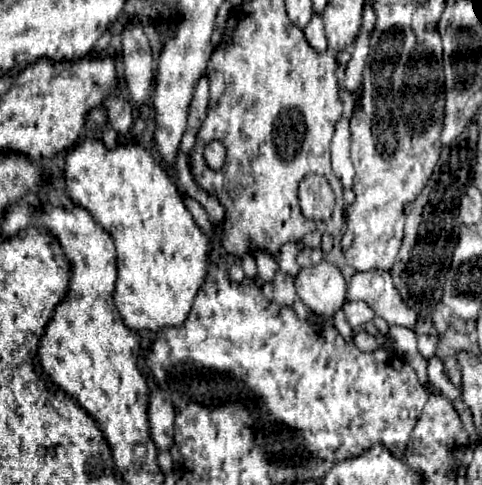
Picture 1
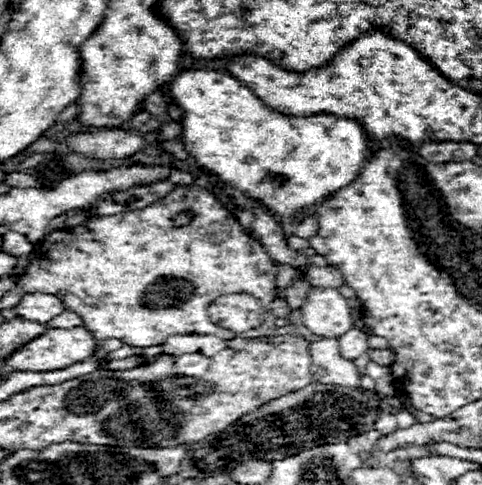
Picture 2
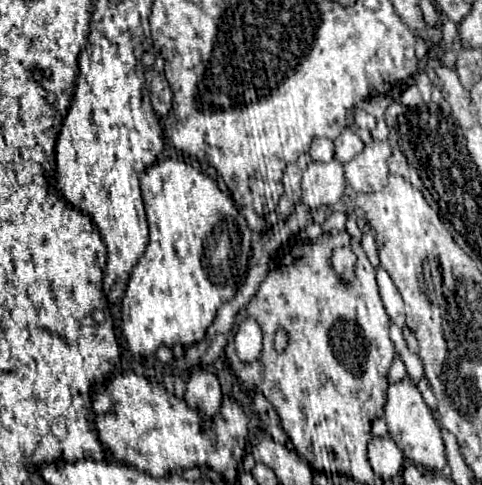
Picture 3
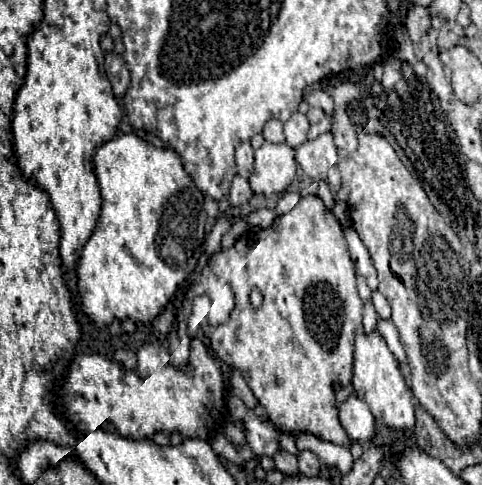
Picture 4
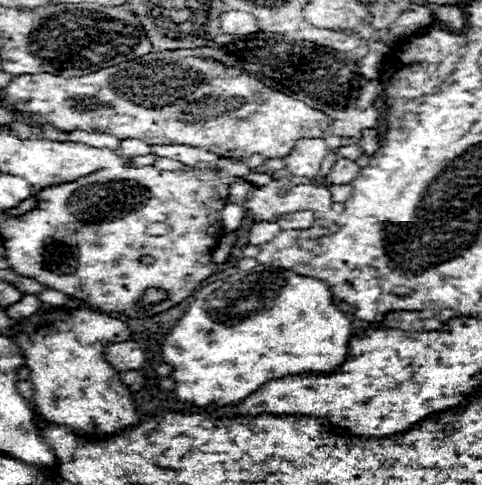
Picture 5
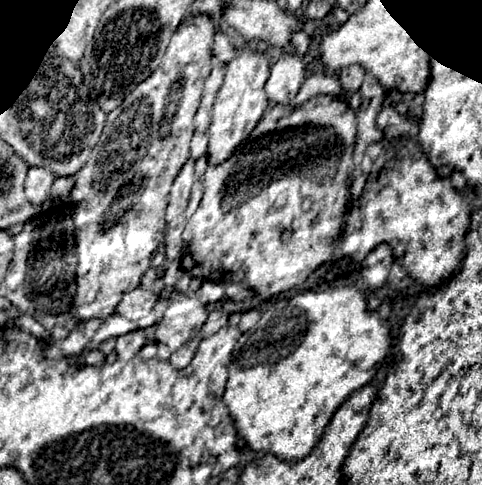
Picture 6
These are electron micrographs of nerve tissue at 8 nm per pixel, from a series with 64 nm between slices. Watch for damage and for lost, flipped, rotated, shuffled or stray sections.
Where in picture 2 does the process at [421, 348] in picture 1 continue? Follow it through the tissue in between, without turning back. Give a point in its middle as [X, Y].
[386, 423]

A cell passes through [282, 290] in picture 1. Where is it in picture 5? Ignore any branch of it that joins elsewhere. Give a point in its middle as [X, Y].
[303, 219]

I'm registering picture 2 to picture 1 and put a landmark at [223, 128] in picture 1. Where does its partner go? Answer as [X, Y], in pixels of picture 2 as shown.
[163, 225]

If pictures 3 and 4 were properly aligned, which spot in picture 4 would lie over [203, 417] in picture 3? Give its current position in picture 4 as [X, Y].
[173, 378]

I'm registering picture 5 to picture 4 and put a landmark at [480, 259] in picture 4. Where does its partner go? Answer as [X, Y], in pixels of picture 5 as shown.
[160, 40]

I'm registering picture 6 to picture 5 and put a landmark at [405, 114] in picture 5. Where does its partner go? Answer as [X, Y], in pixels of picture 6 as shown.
[48, 372]

